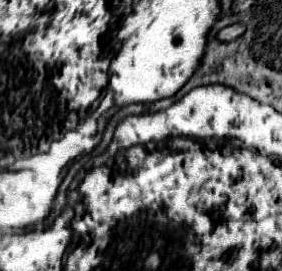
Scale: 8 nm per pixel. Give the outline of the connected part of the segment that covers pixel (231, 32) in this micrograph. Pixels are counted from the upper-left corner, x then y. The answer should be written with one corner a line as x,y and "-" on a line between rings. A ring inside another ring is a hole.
230,25
218,31
217,38
221,41
233,41
245,33
245,25

